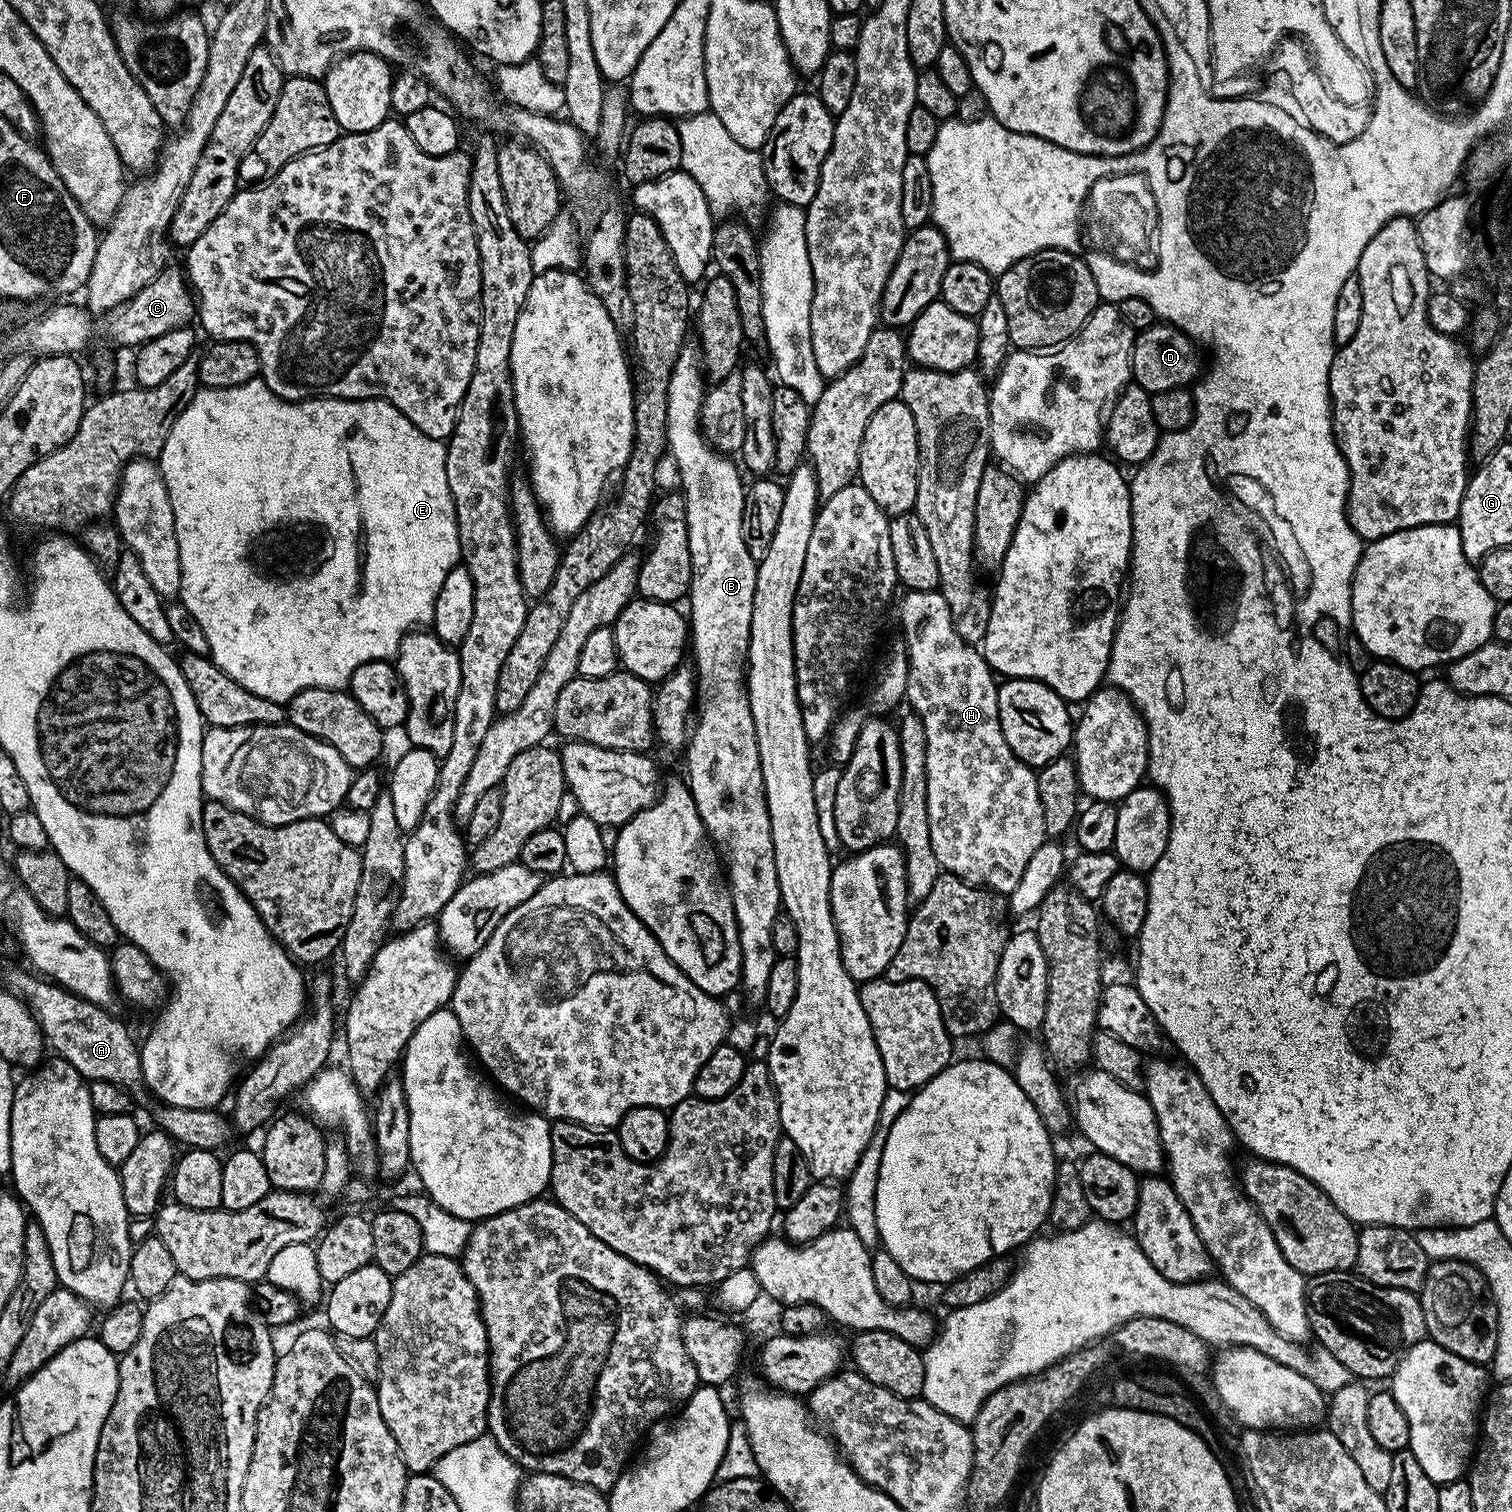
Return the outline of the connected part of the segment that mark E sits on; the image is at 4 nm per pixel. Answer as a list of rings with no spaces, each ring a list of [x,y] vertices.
[[[259,378],[229,388],[201,387],[200,391],[194,394],[190,406],[186,406],[186,410],[182,410],[182,414],[178,414],[174,426],[170,426],[170,434],[166,438],[166,446],[162,446],[160,451],[158,465],[164,477],[166,490],[169,492],[170,505],[173,506],[174,518],[176,519],[174,528],[177,530],[182,572],[178,600],[194,616],[198,625],[202,626],[202,631],[206,634],[209,643],[208,656],[212,663],[217,664],[226,674],[230,674],[230,678],[234,678],[234,682],[238,682],[246,690],[250,690],[262,698],[270,698],[274,702],[287,705],[288,701],[294,698],[294,694],[298,694],[307,688],[343,689],[354,674],[354,670],[358,670],[358,666],[362,666],[366,662],[371,660],[391,661],[400,648],[401,638],[417,626],[423,625],[420,624],[423,620],[424,623],[431,621],[434,614],[434,602],[438,598],[438,590],[442,590],[442,582],[446,579],[446,574],[450,574],[450,570],[461,563],[458,522],[456,521],[454,502],[450,494],[450,482],[446,482],[447,453],[445,441],[435,440],[426,434],[422,434],[422,430],[418,430],[418,426],[414,426],[414,422],[410,422],[410,418],[406,418],[387,400],[337,400],[335,398],[283,400],[278,398],[278,394],[269,390],[264,385],[264,381]]]

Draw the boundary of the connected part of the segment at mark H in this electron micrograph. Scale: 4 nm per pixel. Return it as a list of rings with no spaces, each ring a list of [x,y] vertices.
[[[938,590],[905,591],[903,595],[900,624],[908,643],[906,704],[926,730],[926,800],[934,858],[938,858],[945,873],[981,889],[1007,894],[1018,886],[1034,850],[1046,843],[1036,772],[1010,750],[998,714],[997,677],[985,662],[983,651],[967,644],[958,634],[944,595]]]

